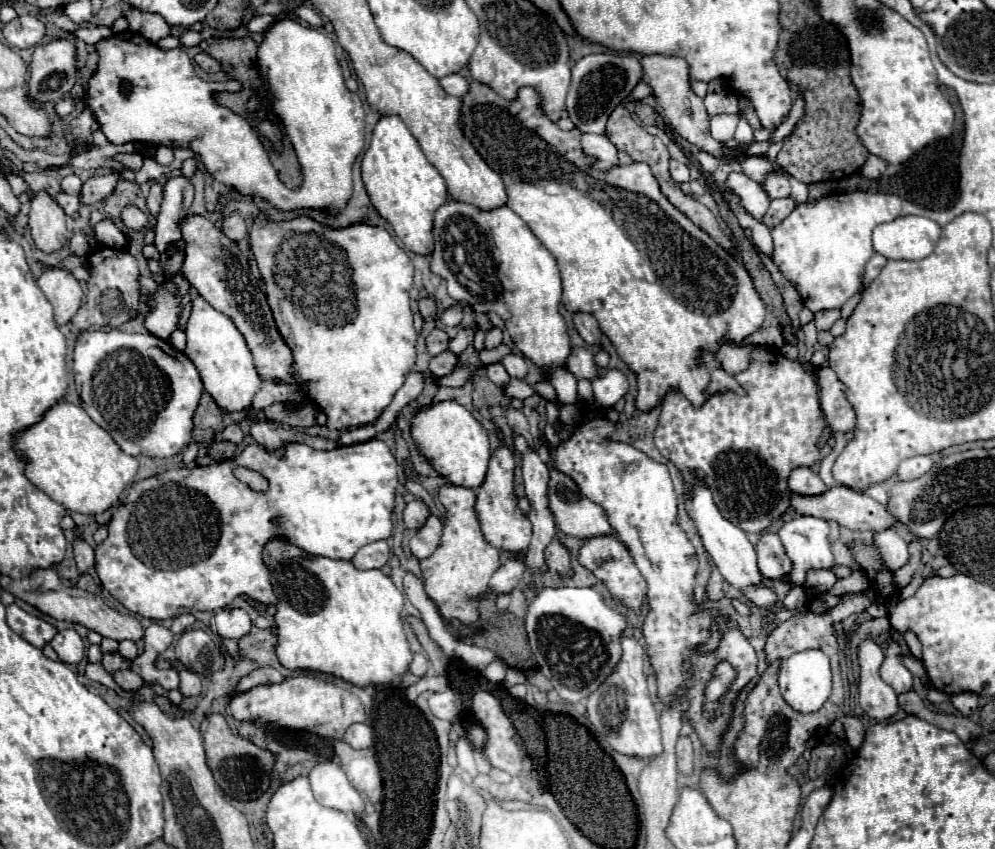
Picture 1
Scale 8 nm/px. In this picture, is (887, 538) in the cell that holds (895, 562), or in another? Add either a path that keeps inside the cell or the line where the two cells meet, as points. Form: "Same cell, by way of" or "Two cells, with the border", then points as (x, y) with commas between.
Same cell, by way of (894, 550)

